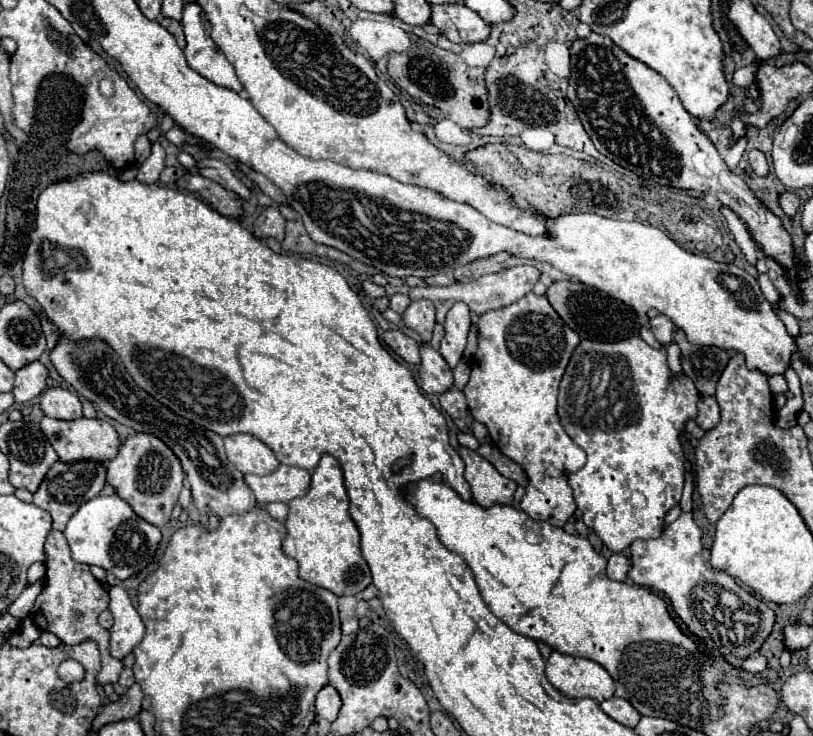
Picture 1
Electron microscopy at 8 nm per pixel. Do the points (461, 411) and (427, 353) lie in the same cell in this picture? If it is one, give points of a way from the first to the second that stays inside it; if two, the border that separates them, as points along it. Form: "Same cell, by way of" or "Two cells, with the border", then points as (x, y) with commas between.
Two cells, with the border (438, 396), (440, 396), (443, 392), (449, 390), (449, 388), (454, 387)

